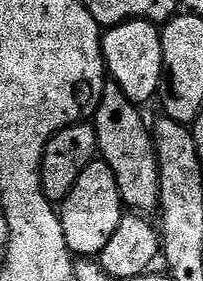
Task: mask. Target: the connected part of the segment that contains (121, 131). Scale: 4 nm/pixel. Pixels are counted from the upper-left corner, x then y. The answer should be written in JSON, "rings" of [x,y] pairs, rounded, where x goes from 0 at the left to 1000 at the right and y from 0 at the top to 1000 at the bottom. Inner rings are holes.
{"rings":[[[527,299],[458,423],[468,502],[502,573],[527,577],[537,598],[557,598],[557,626],[576,626],[576,669],[611,722],[665,754],[764,754],[783,740],[783,573],[764,552],[764,509],[729,452],[704,452],[685,391],[690,381],[640,363],[586,306]]]}

